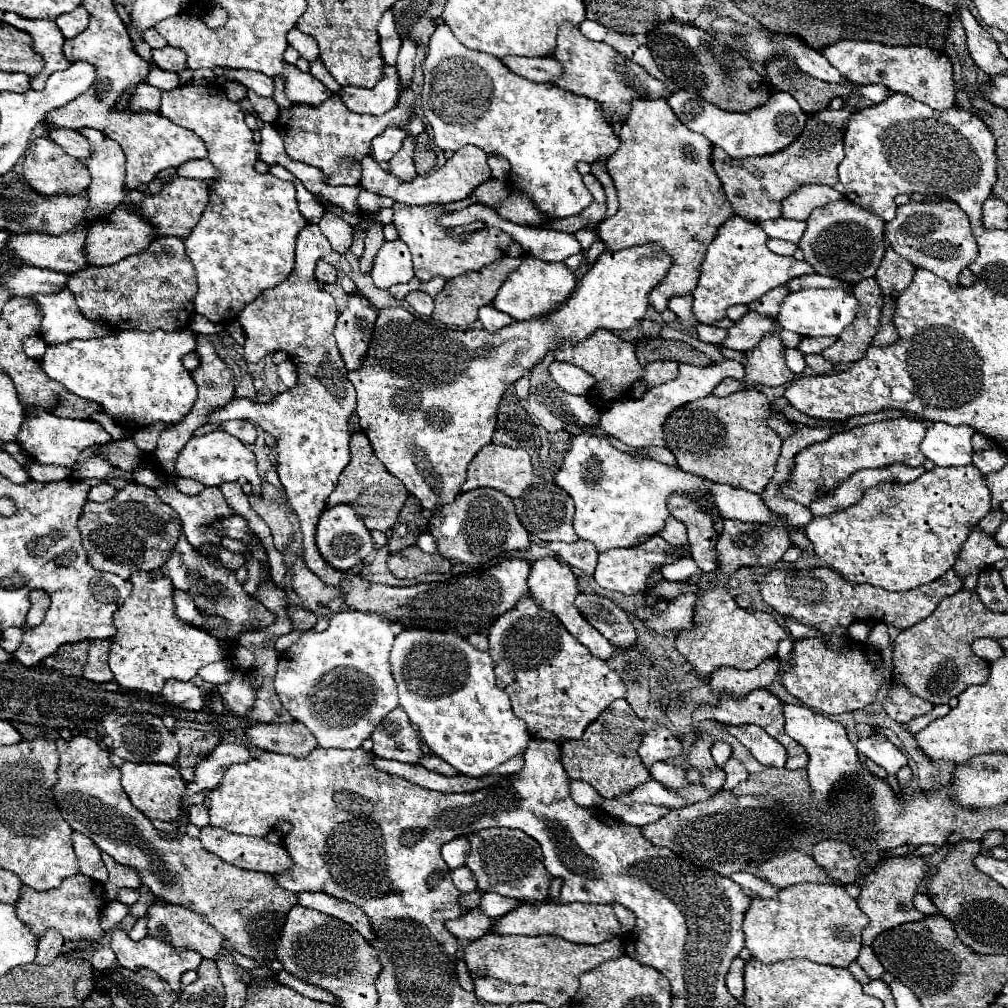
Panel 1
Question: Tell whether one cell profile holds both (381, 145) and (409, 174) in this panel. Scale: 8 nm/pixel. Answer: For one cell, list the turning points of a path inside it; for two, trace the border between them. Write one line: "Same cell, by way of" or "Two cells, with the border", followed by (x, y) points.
Two cells, with the border (389, 162), (399, 152), (405, 138), (409, 135)

